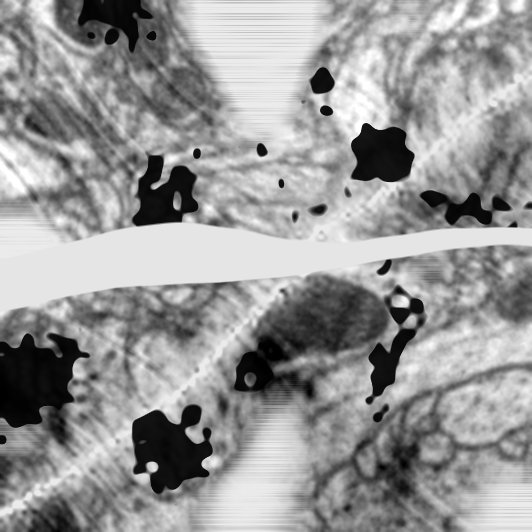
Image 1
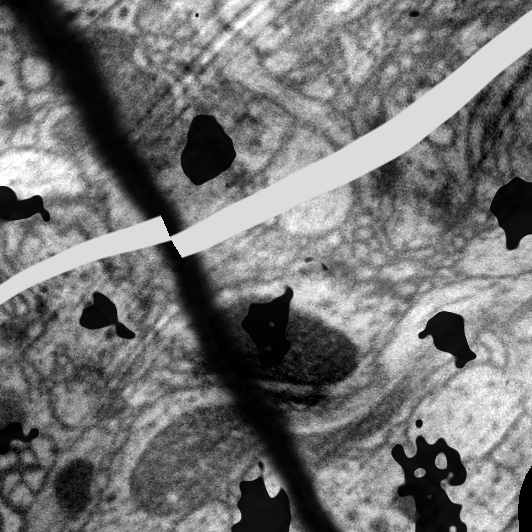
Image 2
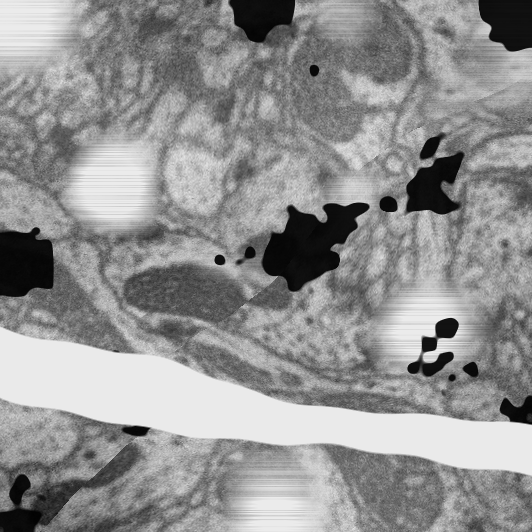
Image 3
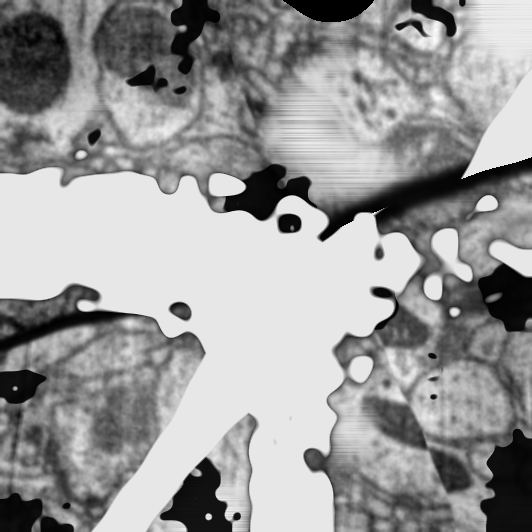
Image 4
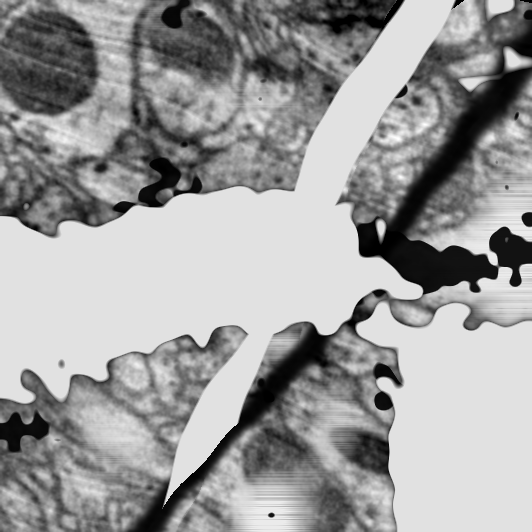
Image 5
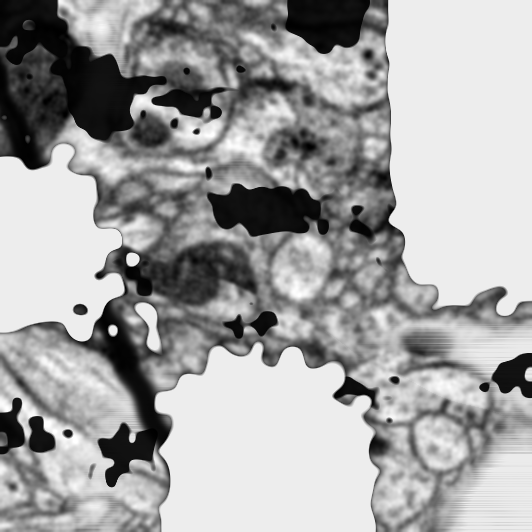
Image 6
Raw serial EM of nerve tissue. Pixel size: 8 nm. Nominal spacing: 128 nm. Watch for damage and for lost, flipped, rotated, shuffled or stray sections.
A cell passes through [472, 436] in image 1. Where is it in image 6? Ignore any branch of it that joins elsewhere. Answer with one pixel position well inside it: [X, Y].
[399, 389]

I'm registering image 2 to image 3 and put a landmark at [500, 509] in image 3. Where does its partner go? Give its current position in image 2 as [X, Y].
[61, 510]

